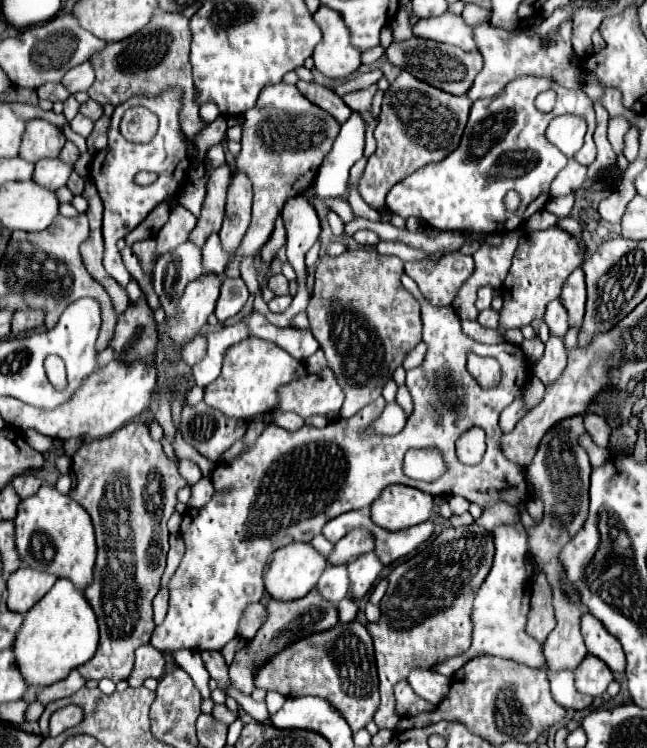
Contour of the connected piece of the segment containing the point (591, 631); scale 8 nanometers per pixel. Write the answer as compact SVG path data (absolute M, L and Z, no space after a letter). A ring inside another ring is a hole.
M581 616L581 634L591 654L601 658L611 670L625 672L625 654L619 640L615 640L615 636L611 636L595 616Z

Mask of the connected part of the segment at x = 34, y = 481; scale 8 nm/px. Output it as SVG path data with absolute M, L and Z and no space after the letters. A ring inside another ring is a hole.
M21 474L21 476L13 478L11 484L13 484L17 496L23 500L23 498L27 498L27 496L33 496L33 494L39 490L41 478L35 476L35 474Z

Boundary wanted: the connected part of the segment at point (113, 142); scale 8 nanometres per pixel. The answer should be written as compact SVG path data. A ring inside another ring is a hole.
M167 88L159 96L131 96L123 104L119 104L111 116L109 124L109 142L103 152L97 152L91 160L91 182L95 184L105 212L103 212L103 240L105 240L105 256L103 266L109 276L113 276L121 286L127 286L131 274L121 262L121 254L117 250L117 240L125 238L157 204L161 204L165 198L173 198L181 192L181 186L185 182L187 170L191 166L189 154L187 154L187 138L179 124L179 112L183 106L183 90L181 88ZM133 106L145 106L151 112L159 116L159 130L155 138L149 144L133 144L127 142L119 132L119 120L125 110ZM141 170L153 170L159 174L157 182L151 186L139 186L135 184L135 174Z

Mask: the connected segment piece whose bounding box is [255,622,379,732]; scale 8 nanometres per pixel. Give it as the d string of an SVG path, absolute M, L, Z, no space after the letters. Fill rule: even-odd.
M359 622L337 624L335 628L311 634L273 656L255 676L255 686L265 692L279 692L285 698L319 696L343 714L351 730L365 728L379 708L379 680L375 668L373 640Z

